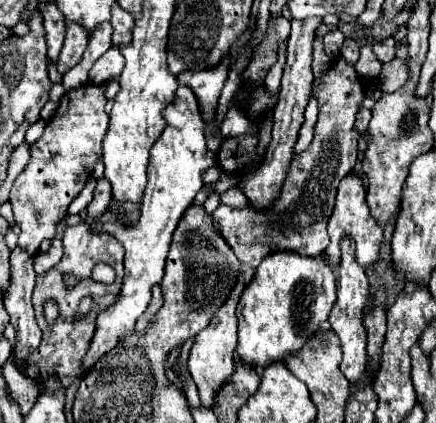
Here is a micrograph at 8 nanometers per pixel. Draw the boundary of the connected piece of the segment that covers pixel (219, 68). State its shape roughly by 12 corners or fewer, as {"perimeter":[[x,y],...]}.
{"perimeter":[[230,55],[216,69],[178,75],[202,105],[204,119],[214,121],[218,97],[228,79]]}

